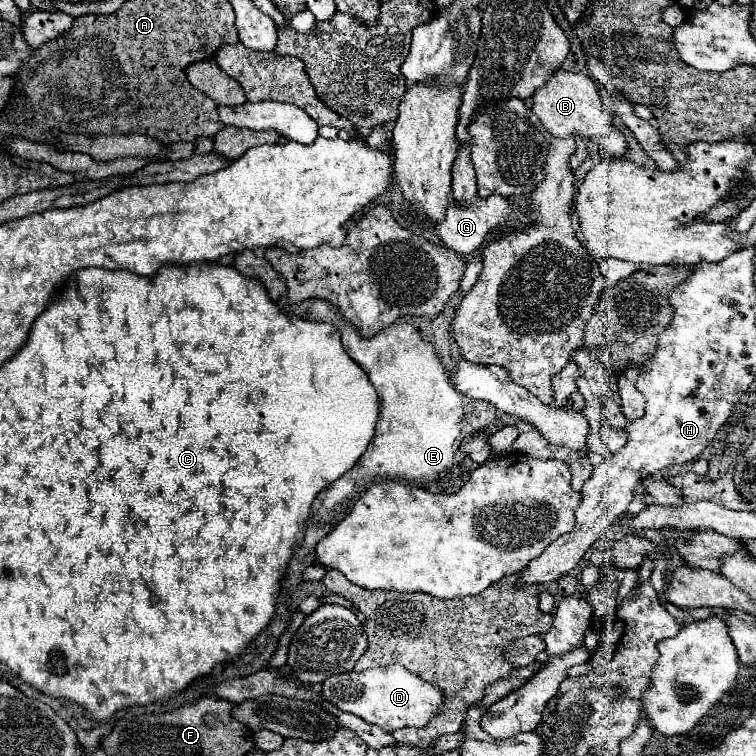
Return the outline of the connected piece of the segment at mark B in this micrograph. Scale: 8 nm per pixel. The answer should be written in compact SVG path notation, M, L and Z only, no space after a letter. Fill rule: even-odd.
M555 69L547 83L531 95L531 111L541 119L543 127L555 135L555 137L567 137L567 135L579 135L585 139L591 139L599 145L603 145L609 153L623 155L627 151L625 137L619 129L611 125L609 115L603 109L601 97L589 77L583 73L573 73L565 69Z

